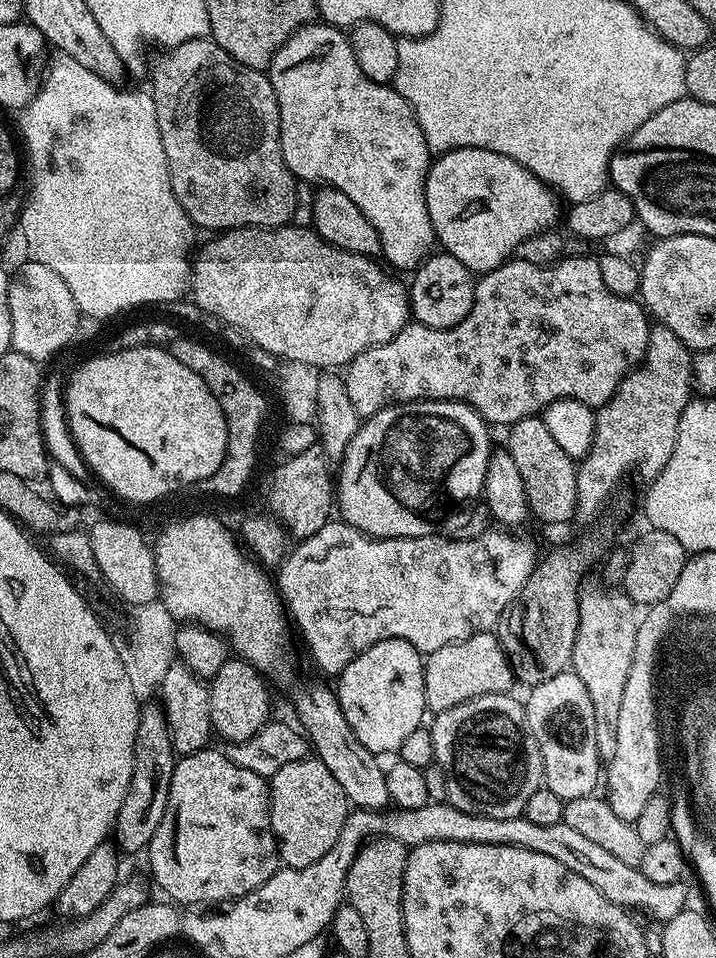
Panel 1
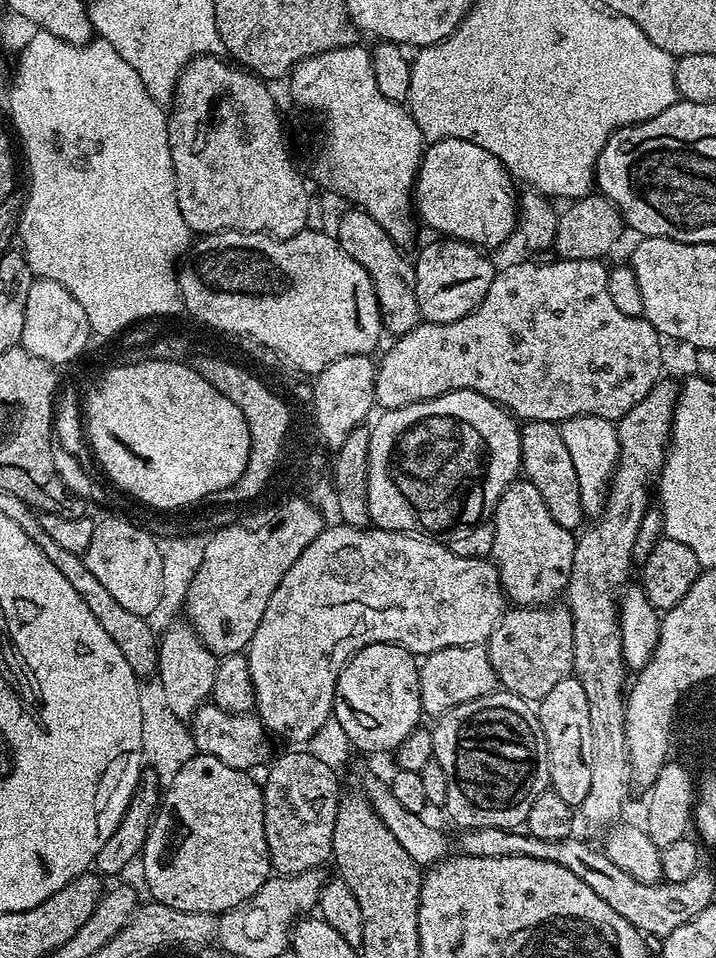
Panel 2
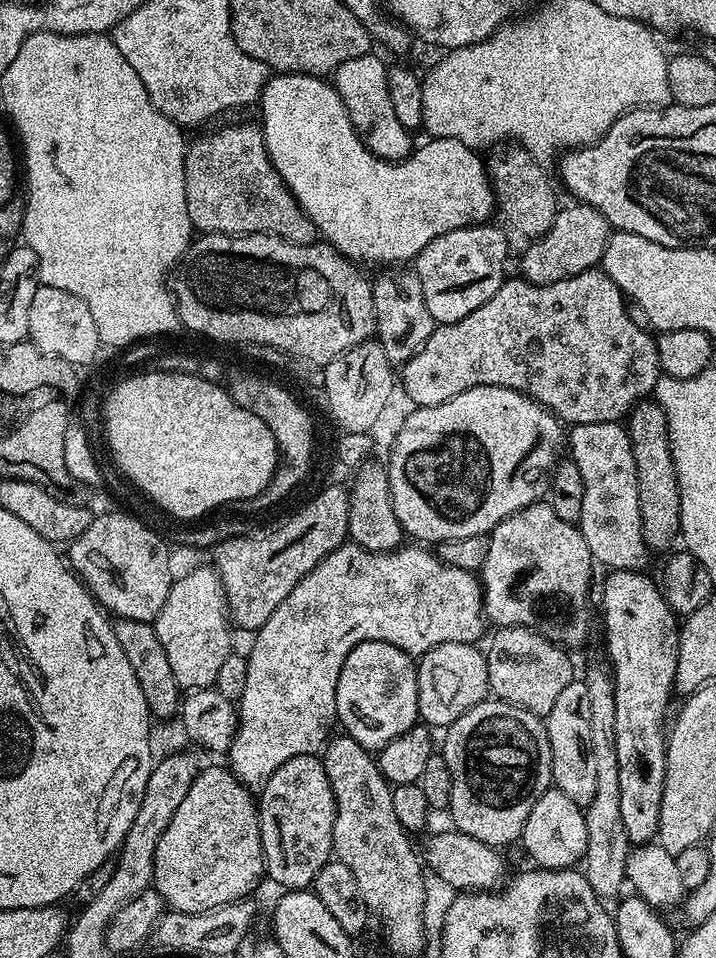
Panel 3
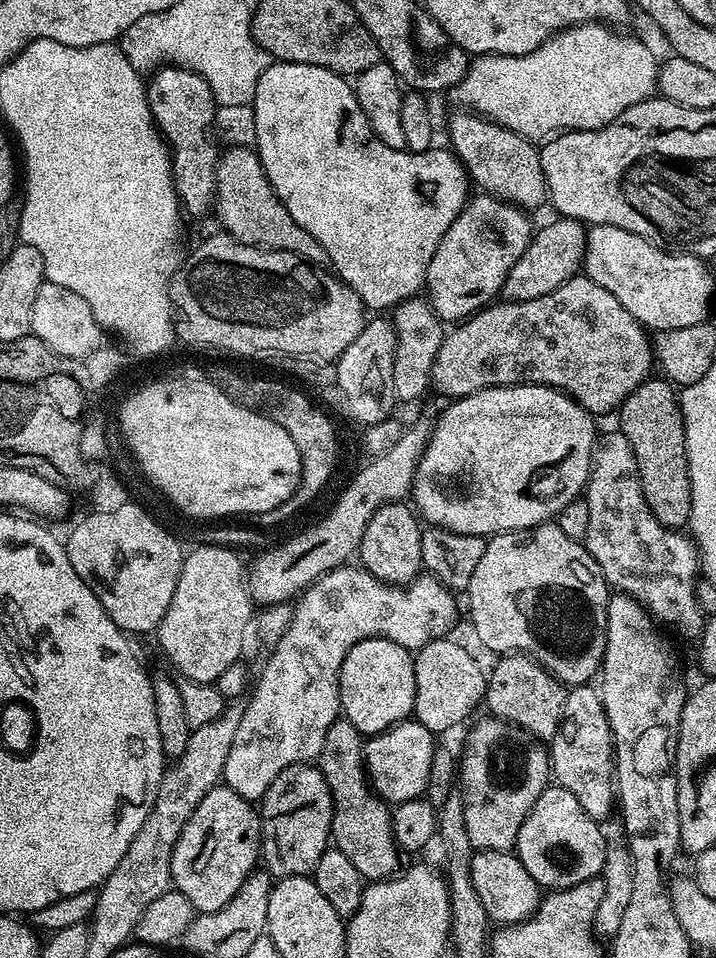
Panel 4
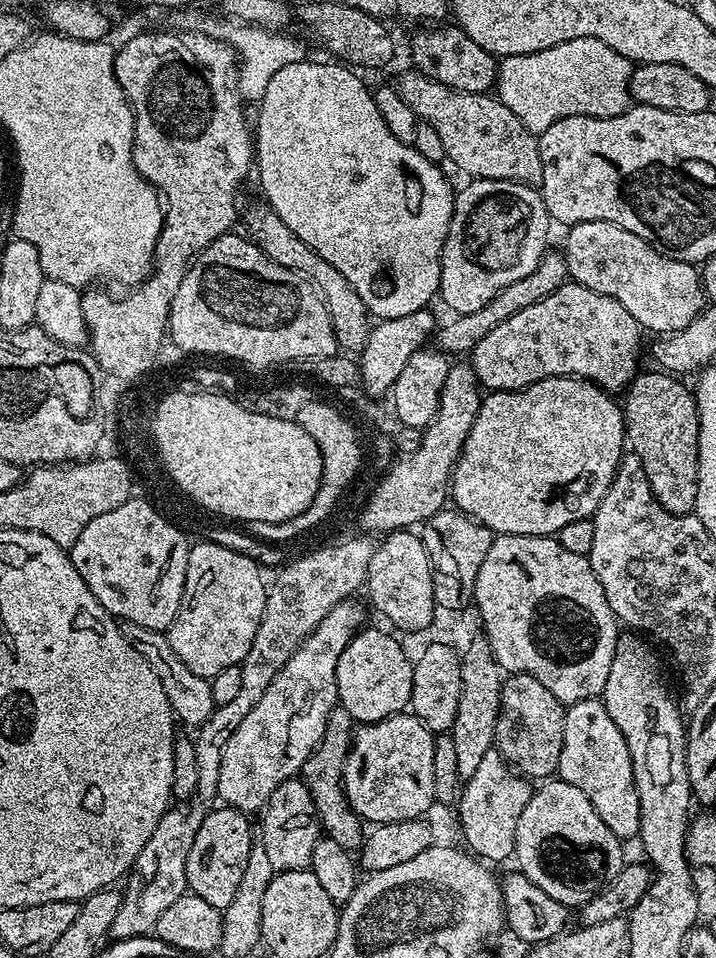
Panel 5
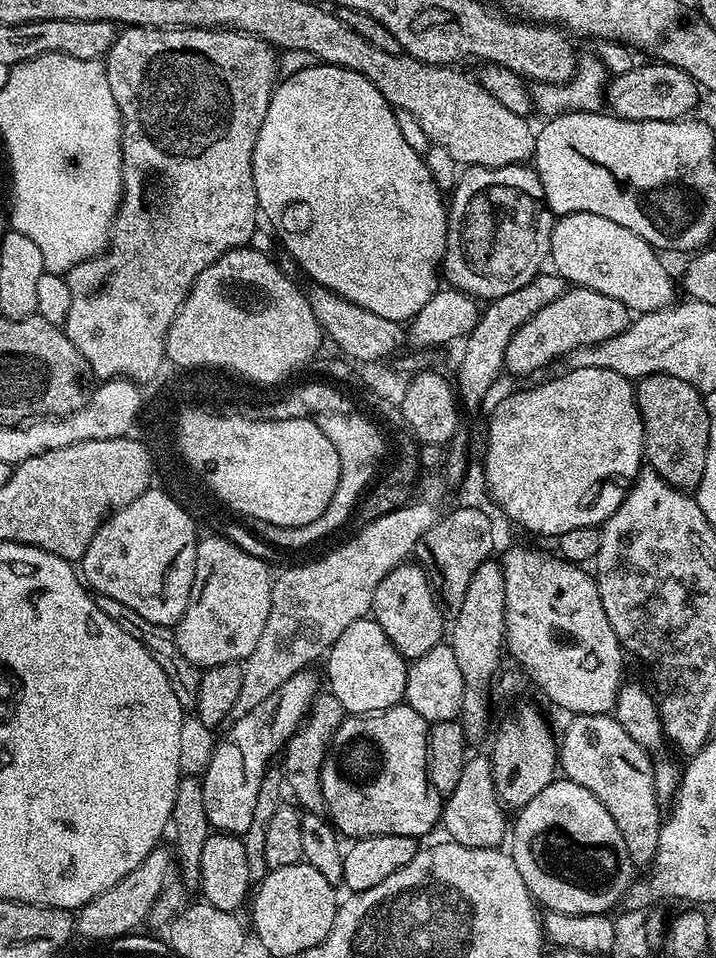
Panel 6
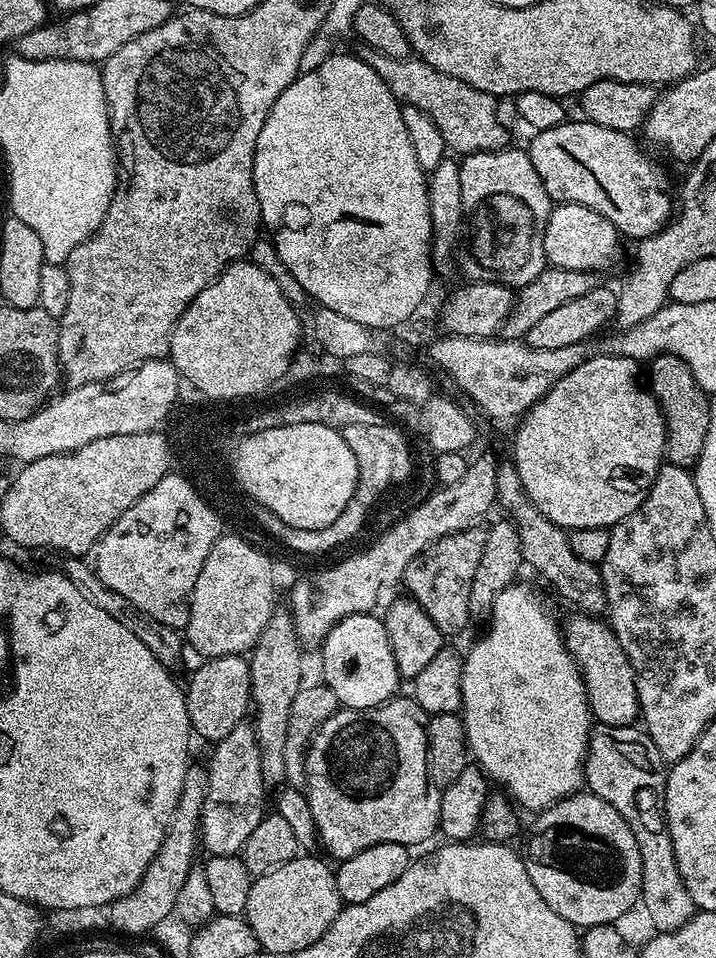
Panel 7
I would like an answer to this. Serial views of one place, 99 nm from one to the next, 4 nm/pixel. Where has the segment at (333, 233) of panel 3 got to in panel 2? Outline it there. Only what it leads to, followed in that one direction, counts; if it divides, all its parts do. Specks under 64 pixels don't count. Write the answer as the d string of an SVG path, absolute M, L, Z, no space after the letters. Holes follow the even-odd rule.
M462 138L433 140L425 147L420 173L416 175L414 208L419 219L436 231L433 233L474 244L481 250L506 243L508 235L518 228L518 188L514 177L494 154L474 146L474 142L462 142Z

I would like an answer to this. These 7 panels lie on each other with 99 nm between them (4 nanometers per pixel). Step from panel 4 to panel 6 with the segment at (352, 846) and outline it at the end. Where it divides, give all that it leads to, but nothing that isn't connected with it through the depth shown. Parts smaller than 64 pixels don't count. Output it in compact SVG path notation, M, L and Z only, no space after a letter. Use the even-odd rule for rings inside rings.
M330 690L321 691L314 698L308 716L300 723L300 728L289 738L282 753L282 775L286 781L287 791L296 795L295 803L304 812L324 812L324 795L320 789L320 761L326 758L328 745L332 743L332 736L342 726L345 718L342 702Z

